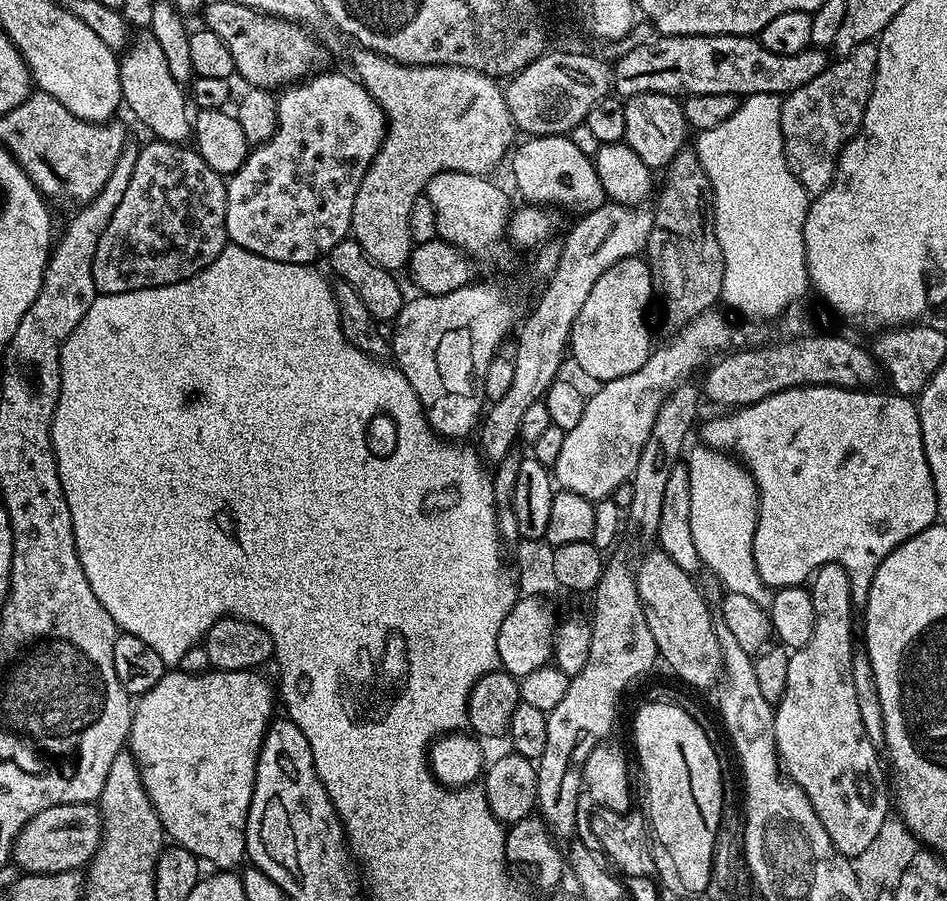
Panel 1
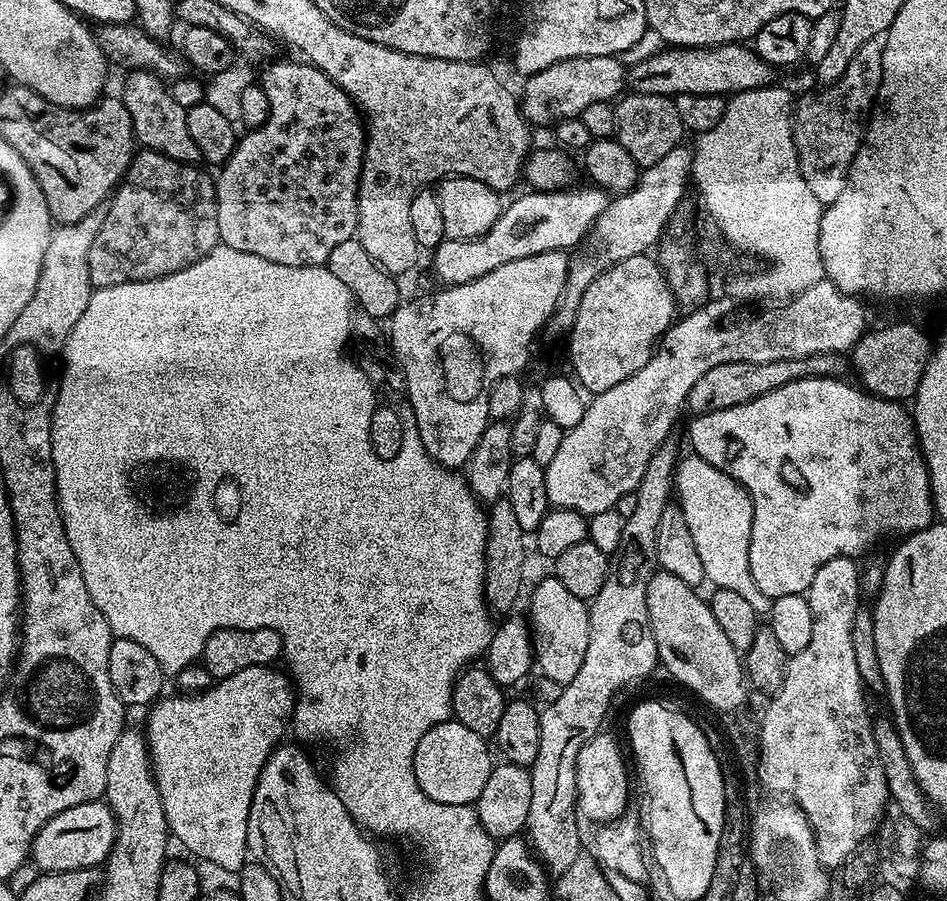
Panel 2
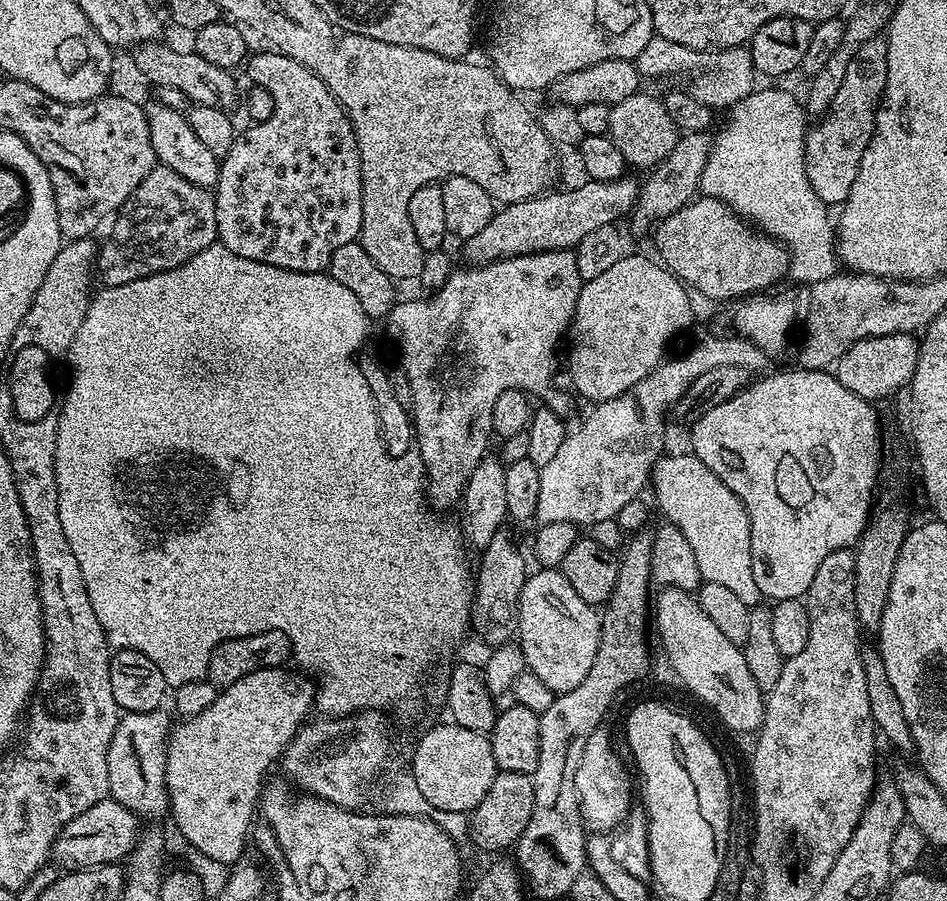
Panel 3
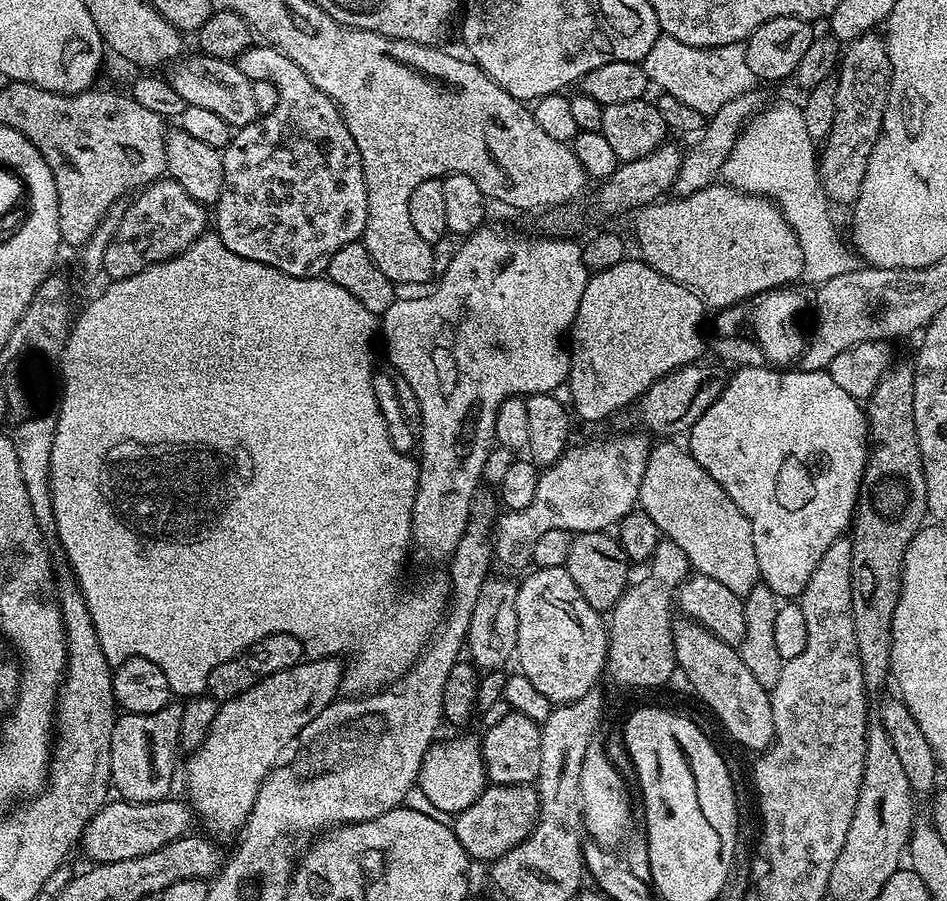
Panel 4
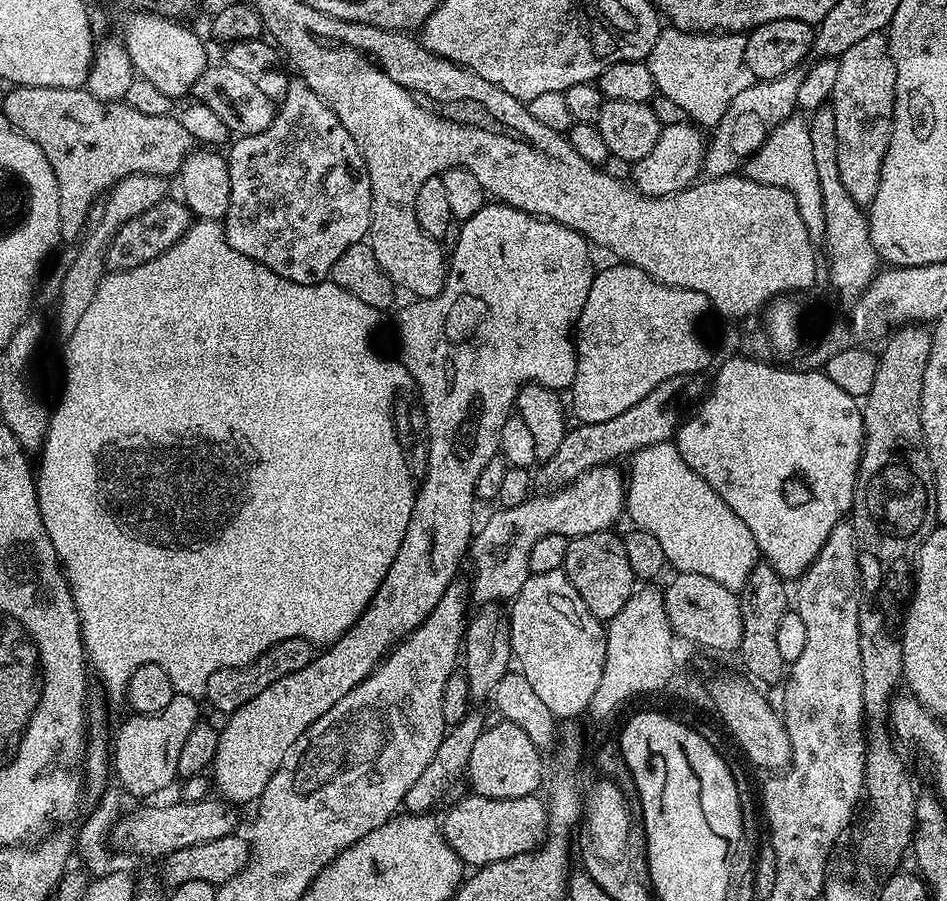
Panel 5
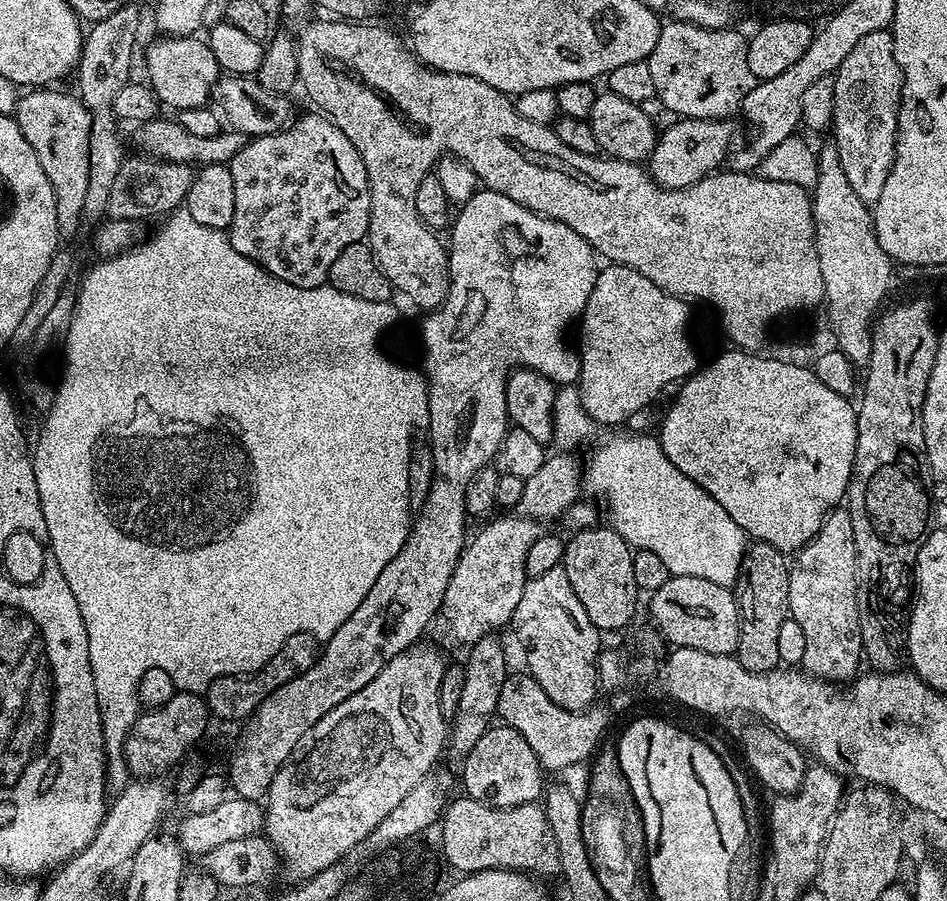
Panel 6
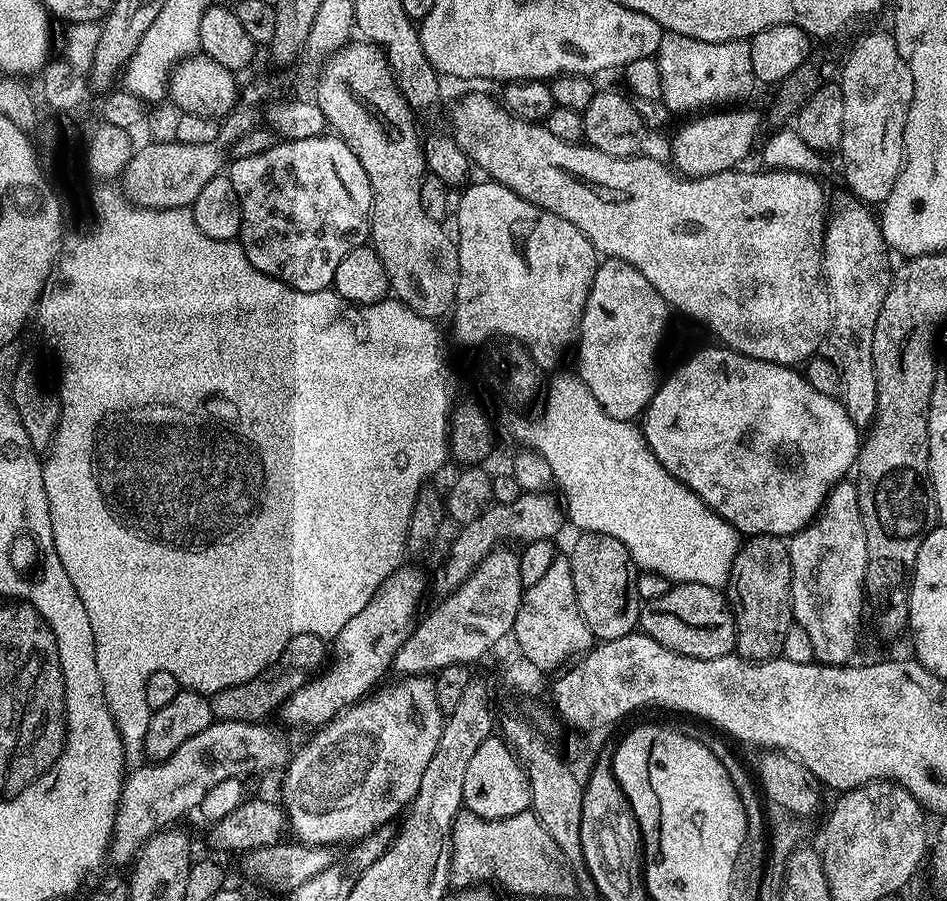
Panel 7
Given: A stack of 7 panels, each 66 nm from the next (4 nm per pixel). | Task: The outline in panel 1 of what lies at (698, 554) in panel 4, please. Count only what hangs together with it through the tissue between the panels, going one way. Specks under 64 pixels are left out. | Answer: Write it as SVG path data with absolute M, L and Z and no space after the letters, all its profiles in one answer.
M707 446L699 447L687 453L686 463L690 476L690 529L700 561L725 584L727 591L743 594L767 610L772 605L773 589L762 582L752 553L760 509L754 478L731 455Z

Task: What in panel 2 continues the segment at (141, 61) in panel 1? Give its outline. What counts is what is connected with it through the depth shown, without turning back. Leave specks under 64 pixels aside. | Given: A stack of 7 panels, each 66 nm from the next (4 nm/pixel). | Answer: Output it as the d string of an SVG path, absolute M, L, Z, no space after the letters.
M136 70L129 76L132 77L124 88L122 99L126 110L130 110L137 141L145 149L160 152L180 163L195 165L201 159L200 151L194 146L194 138L190 138L190 130L186 130L186 109L174 102L169 85L147 70Z

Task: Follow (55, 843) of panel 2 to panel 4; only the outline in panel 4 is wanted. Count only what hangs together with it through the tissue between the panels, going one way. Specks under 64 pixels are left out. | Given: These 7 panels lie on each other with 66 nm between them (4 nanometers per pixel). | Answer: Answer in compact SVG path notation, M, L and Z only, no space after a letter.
M123 798L113 799L96 811L92 821L80 835L79 847L84 847L84 852L92 859L93 865L109 864L136 860L174 842L180 836L189 835L191 828L188 827L194 824L194 813L183 799L172 799L165 798L153 804L133 804Z

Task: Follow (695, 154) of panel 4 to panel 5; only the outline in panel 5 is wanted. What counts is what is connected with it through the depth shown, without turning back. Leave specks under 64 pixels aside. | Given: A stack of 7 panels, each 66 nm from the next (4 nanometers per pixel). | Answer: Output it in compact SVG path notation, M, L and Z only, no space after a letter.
M798 67L778 78L756 80L746 90L739 92L739 95L735 95L721 120L711 129L712 137L707 137L702 169L705 177L731 176L743 169L746 161L770 133L797 111L798 86L802 86L804 73L805 69Z

